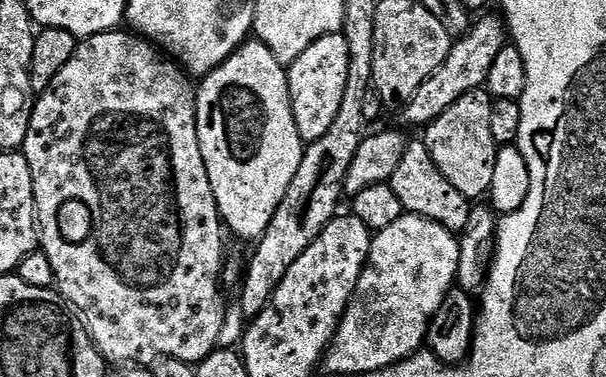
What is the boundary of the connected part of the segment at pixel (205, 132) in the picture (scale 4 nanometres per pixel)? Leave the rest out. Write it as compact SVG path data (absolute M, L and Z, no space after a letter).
M246 41L223 65L219 65L200 80L197 87L197 132L203 165L211 177L221 222L241 239L257 241L264 234L279 203L283 201L292 178L303 161L306 140L295 125L295 113L289 96L289 76L286 68L275 61L275 53L260 41Z

